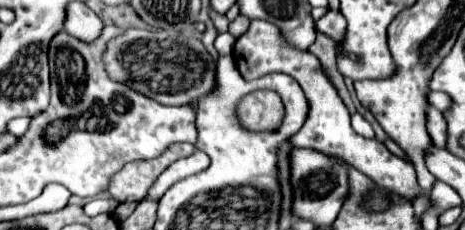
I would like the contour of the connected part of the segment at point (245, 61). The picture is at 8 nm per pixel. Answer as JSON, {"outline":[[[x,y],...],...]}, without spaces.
{"outline":[[[253,20],[249,30],[237,40],[235,50],[233,50],[233,58],[235,58],[237,68],[245,80],[257,80],[257,78],[271,74],[271,72],[283,72],[283,74],[293,76],[301,84],[301,88],[309,100],[309,114],[307,114],[307,120],[301,126],[301,130],[295,136],[291,136],[291,144],[295,148],[307,146],[307,148],[315,148],[319,152],[327,152],[335,158],[349,162],[359,172],[369,176],[375,186],[363,198],[363,208],[367,208],[369,212],[383,212],[383,208],[391,208],[393,196],[405,198],[409,204],[413,204],[421,196],[429,198],[429,192],[423,192],[419,188],[417,178],[415,178],[415,170],[409,162],[391,154],[379,140],[363,138],[351,128],[349,110],[343,104],[341,96],[337,94],[337,88],[323,74],[319,60],[311,52],[301,52],[301,50],[291,48],[283,40],[277,26],[273,26],[267,20]]]}

